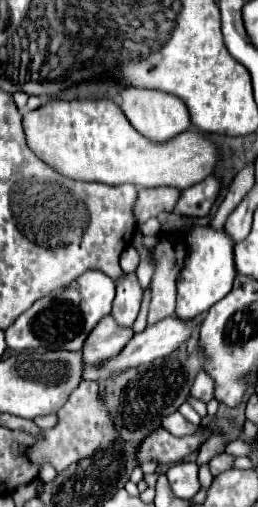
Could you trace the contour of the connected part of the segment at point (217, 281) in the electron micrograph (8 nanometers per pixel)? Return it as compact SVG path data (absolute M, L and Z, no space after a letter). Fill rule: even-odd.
M195 226L189 234L187 234L187 262L179 274L177 280L177 316L179 318L195 318L203 312L207 312L215 302L219 302L221 298L225 298L231 288L233 288L233 280L237 276L235 272L235 260L233 260L233 238L221 228L215 230L213 226Z

